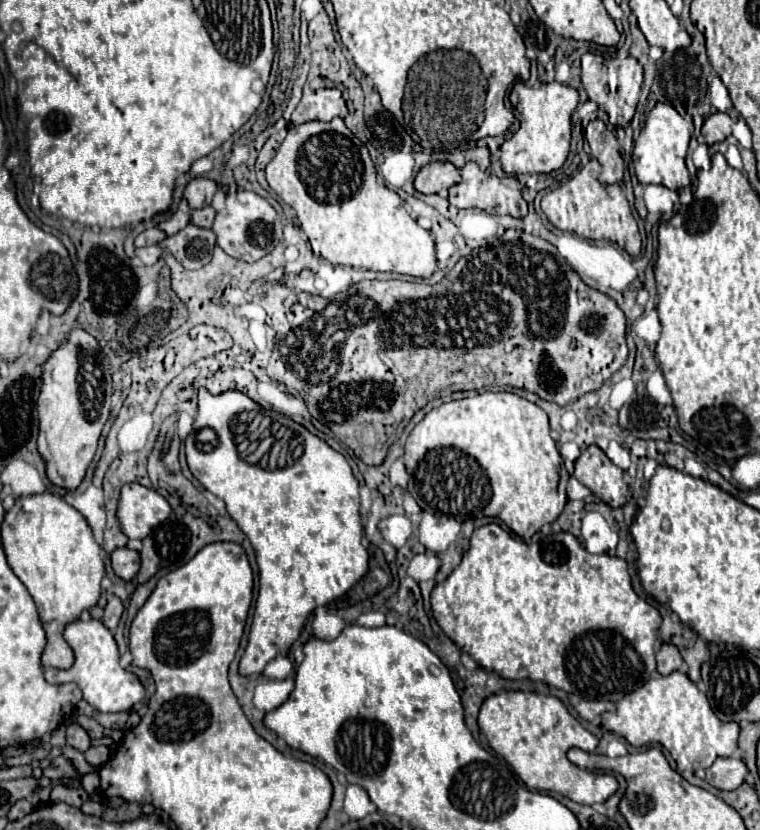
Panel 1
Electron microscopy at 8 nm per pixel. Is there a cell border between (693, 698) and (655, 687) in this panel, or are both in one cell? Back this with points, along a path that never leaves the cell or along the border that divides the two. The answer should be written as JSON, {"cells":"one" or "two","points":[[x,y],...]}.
{"cells":"one","points":[[687,688]]}

